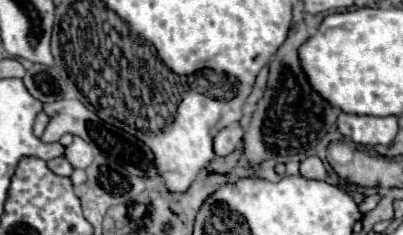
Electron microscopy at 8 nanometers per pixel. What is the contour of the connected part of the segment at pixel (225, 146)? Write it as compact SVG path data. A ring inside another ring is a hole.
M229 125L229 127L221 129L215 135L215 145L213 145L215 147L215 155L225 157L225 155L233 153L241 145L241 139L243 139L241 125Z

